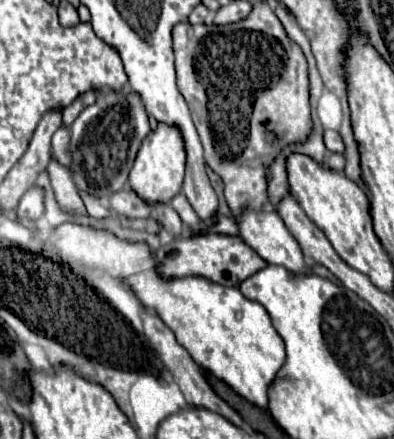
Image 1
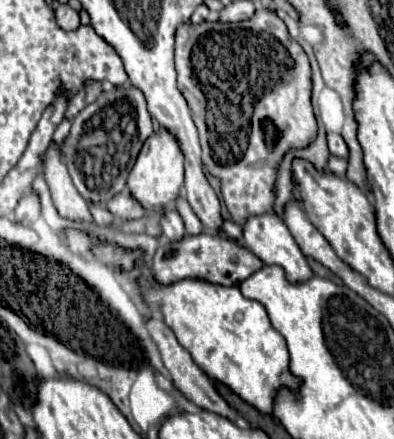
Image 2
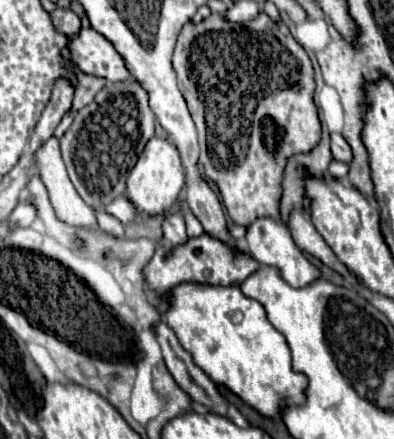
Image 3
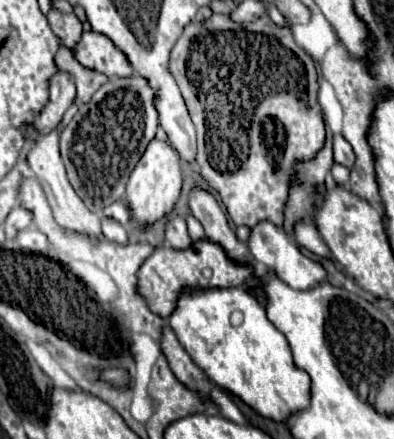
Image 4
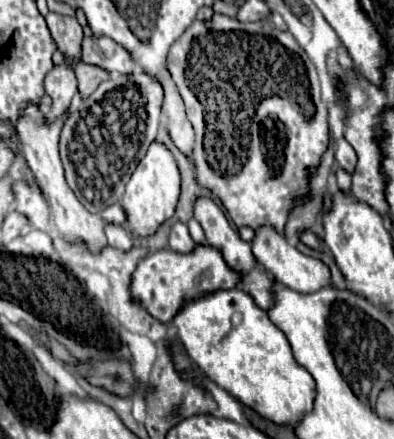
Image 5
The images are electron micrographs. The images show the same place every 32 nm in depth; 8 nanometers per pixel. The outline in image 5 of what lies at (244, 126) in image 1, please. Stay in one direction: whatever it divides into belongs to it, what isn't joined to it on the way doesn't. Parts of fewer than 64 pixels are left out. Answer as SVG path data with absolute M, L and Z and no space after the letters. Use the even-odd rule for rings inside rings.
M214 14L210 20L200 22L194 20L184 34L172 44L168 58L166 58L166 66L168 72L184 100L184 110L186 110L186 118L190 120L192 128L194 128L194 148L192 148L192 156L190 160L194 162L194 176L198 186L210 190L226 208L228 216L232 218L232 222L240 228L240 226L250 226L250 228L262 228L262 226L270 226L276 232L284 234L284 226L286 220L292 212L292 208L302 206L308 202L310 198L310 174L320 166L322 154L328 150L330 144L330 128L328 128L328 106L322 100L322 86L320 86L320 78L318 72L312 64L312 60L306 56L306 52L302 50L302 46L294 40L294 36L290 32L280 32L276 30L268 20L262 22L248 22L248 24L238 24L238 20L228 20L228 28L226 30L226 16L222 14Z

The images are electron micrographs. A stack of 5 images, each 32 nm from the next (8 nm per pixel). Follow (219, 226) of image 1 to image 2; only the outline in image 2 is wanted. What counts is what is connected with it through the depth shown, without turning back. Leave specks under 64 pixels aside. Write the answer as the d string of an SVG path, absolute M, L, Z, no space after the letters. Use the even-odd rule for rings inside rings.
M224 220L224 232L230 240L236 240L238 244L244 244L244 238L242 238L242 226L232 222L232 220Z

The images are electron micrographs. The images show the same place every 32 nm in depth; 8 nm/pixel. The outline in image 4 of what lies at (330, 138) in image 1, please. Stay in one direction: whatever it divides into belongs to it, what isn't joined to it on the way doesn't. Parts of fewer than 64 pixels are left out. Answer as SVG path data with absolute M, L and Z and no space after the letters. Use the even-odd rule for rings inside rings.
M340 134L334 136L334 160L336 160L338 164L346 166L348 170L352 170L354 160L356 160L352 146L350 146L350 144L344 140L344 136L340 136Z

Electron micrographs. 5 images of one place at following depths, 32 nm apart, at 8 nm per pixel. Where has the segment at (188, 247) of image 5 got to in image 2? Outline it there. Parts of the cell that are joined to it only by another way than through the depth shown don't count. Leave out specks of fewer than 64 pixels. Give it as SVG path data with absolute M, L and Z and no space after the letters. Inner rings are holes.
M160 210L162 214L162 232L164 236L170 240L170 242L176 242L176 240L182 240L184 238L184 222L180 218L178 212L172 212L172 210Z

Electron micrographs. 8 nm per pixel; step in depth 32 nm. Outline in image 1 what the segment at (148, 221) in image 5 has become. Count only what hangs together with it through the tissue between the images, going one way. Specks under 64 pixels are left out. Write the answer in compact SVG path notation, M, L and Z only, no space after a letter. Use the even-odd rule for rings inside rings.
M158 124L158 128L152 130L142 142L136 162L128 176L128 184L146 204L150 206L168 204L182 188L184 164L186 164L186 152L184 152L184 142L180 132L168 124Z

